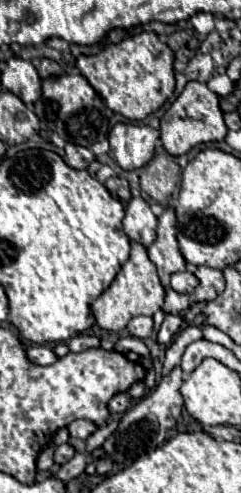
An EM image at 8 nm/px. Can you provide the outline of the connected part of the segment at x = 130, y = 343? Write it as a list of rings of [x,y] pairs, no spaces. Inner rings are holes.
[[[119,337],[119,339],[115,341],[115,349],[117,349],[117,351],[121,351],[121,353],[129,353],[129,351],[139,353],[143,358],[143,366],[147,369],[153,368],[149,349],[147,349],[147,345],[145,345],[141,339],[135,339],[135,337]]]

